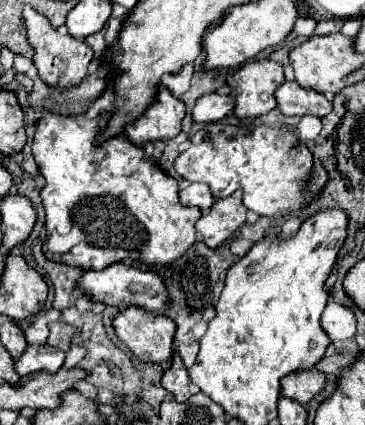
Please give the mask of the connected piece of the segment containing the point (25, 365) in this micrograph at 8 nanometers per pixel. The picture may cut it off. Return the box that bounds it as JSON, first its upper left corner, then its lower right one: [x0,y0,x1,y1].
[16,346,66,376]

